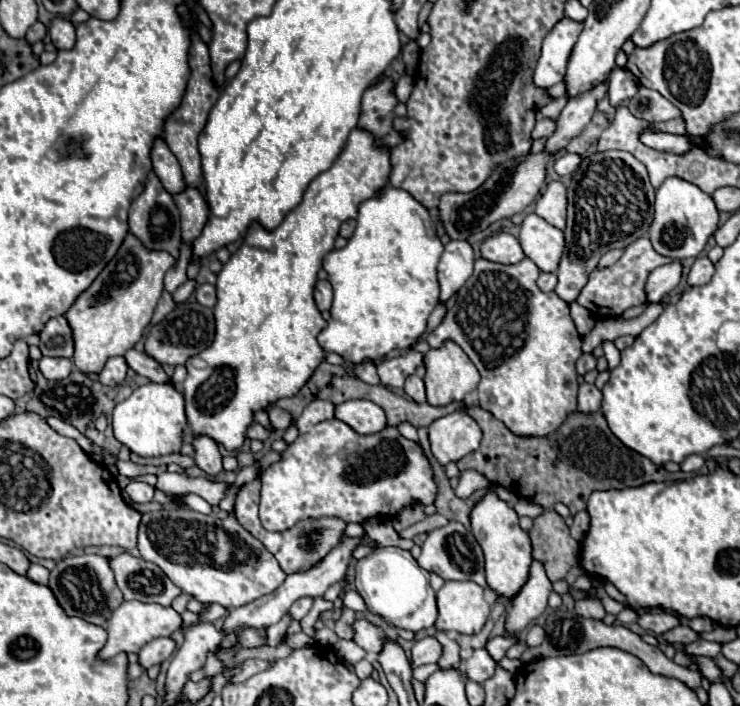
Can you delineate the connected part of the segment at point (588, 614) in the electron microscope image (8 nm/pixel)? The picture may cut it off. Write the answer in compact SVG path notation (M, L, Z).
M594 598L578 600L576 602L576 614L584 616L584 618L592 618L592 620L602 620L606 616L604 606L598 600L594 600Z

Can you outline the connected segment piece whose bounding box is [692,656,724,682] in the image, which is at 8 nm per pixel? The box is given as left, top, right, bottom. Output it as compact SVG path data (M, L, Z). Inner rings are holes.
M692 656L692 660L696 662L696 666L702 670L702 674L704 674L710 682L724 680L724 676L722 676L720 668L714 664L714 660L710 660L710 658L694 658L694 656Z

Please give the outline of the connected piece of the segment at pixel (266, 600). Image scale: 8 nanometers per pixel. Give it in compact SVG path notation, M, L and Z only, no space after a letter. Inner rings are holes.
M346 538L342 540L334 550L330 550L330 554L326 554L316 566L308 568L306 572L294 572L294 574L288 574L286 580L282 582L282 586L278 586L274 592L270 594L264 594L240 608L234 608L228 612L228 616L224 618L224 624L222 624L222 632L224 632L224 638L220 642L220 650L228 650L232 646L238 646L238 630L240 628L266 628L266 626L272 626L272 624L278 624L280 618L286 614L286 610L302 596L312 596L312 598L318 598L322 596L328 586L336 584L338 580L344 578L344 572L348 570L348 564L352 560L352 550L362 542L362 538Z

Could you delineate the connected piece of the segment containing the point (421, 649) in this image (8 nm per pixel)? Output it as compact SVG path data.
M434 636L418 640L412 648L412 668L422 664L436 664L442 656L442 644Z

